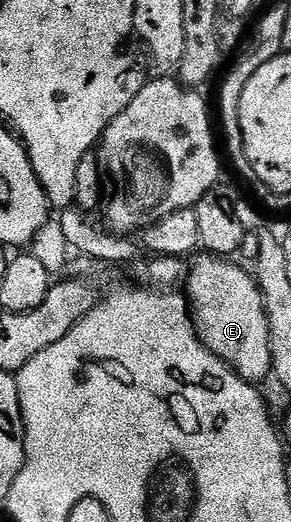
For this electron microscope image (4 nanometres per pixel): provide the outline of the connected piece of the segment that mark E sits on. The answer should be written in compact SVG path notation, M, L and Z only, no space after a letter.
M200 256L186 273L186 300L192 314L192 327L204 348L231 365L243 381L260 383L264 376L271 374L272 360L270 327L256 278L244 270L247 268L243 264L231 265L232 261L223 256Z

